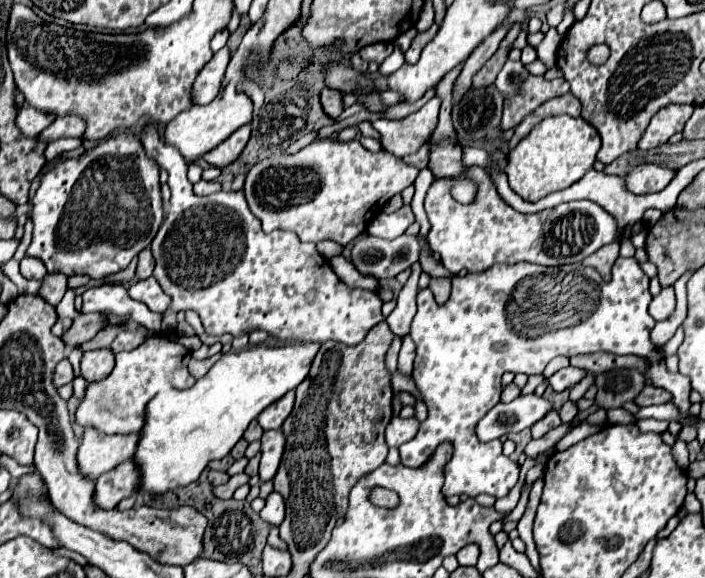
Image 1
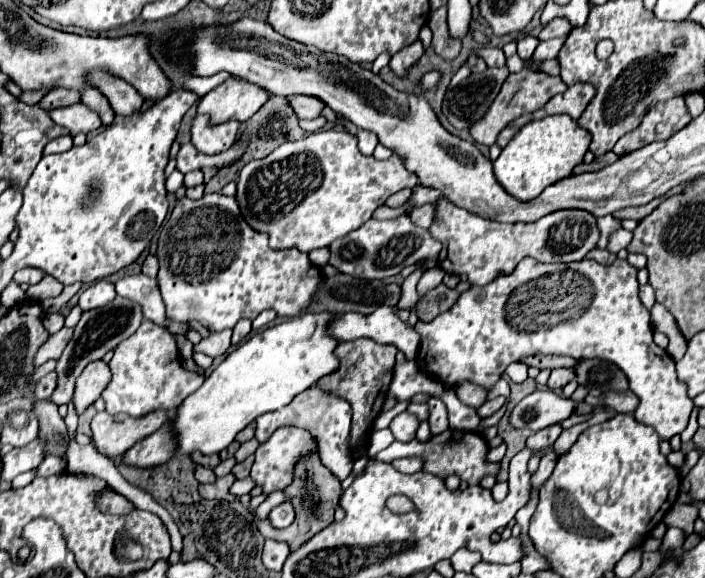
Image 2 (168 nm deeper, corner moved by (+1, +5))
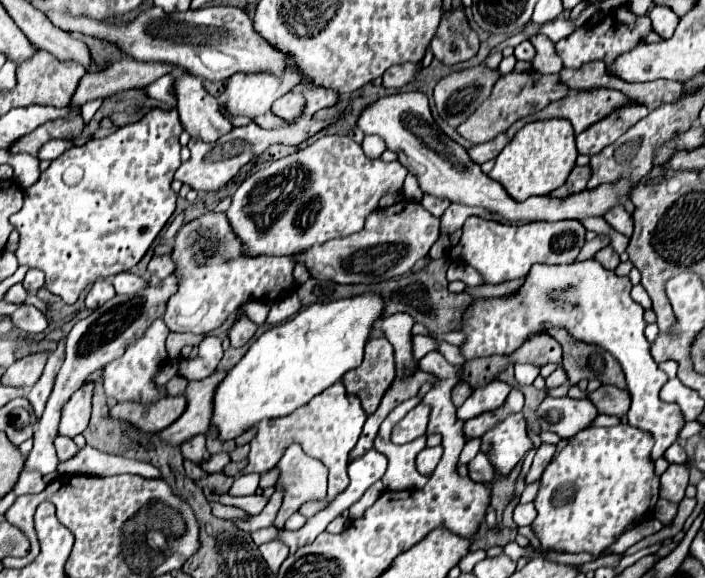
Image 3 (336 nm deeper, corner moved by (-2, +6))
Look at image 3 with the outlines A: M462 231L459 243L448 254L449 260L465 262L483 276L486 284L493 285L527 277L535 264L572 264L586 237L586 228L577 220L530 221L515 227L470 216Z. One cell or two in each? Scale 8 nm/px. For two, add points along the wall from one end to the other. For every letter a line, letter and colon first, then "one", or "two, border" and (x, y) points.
A: one

